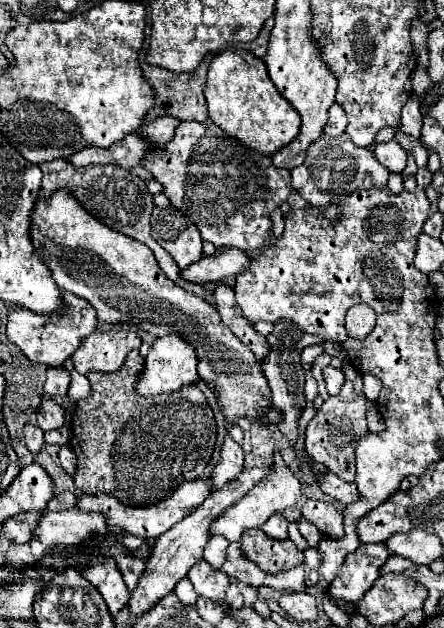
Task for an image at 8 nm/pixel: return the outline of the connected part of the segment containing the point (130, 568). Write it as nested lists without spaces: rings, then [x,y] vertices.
[[[125,548],[113,550],[117,568],[121,570],[123,580],[125,580],[125,584],[127,584],[129,592],[133,592],[135,586],[137,586],[137,582],[139,582],[139,578],[141,578],[141,574],[143,574],[143,570],[145,570],[145,562],[143,562],[143,560],[137,560],[137,558],[131,558],[127,552],[129,552],[129,550],[125,550]]]

